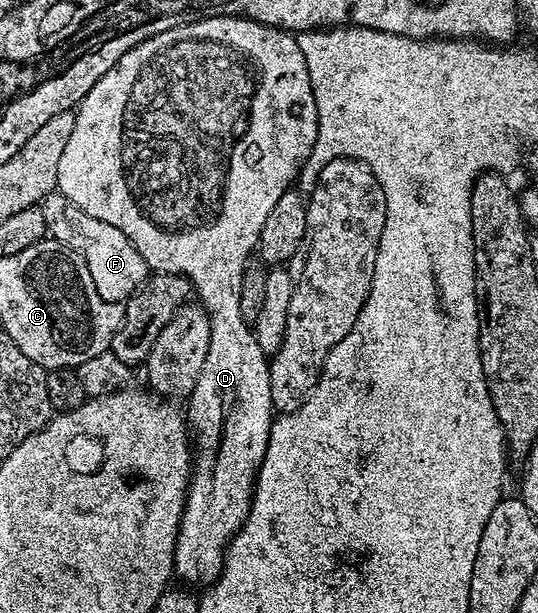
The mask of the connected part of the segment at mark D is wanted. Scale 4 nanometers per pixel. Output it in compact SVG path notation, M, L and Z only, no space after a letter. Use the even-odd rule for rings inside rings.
M205 16L190 24L180 24L155 38L139 42L91 90L85 95L75 109L75 130L71 130L71 139L63 149L63 158L59 158L59 178L57 188L61 195L68 198L79 210L99 218L99 222L111 222L118 230L123 230L127 238L139 250L143 262L154 273L170 272L185 276L193 283L195 296L209 311L211 322L211 350L207 350L207 362L203 362L203 374L195 390L187 398L187 423L191 429L191 447L193 450L193 474L189 477L189 493L185 496L185 509L177 535L173 570L176 579L186 580L189 584L208 586L221 577L221 567L225 564L225 550L249 516L253 505L253 489L257 483L257 472L267 454L269 431L275 419L275 409L271 402L271 378L269 377L269 360L255 338L252 327L243 319L243 310L239 310L239 294L245 281L245 265L258 251L261 242L263 222L267 214L275 207L275 202L283 198L285 192L294 187L301 175L301 168L307 162L311 150L317 141L319 114L315 106L315 94L307 70L303 50L297 45L294 33L283 28L272 28L260 24L246 16Z

